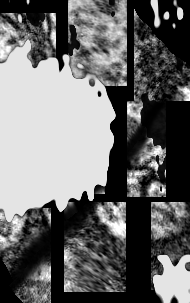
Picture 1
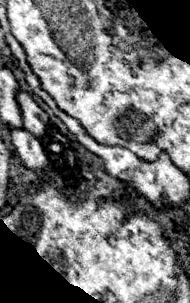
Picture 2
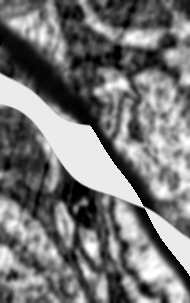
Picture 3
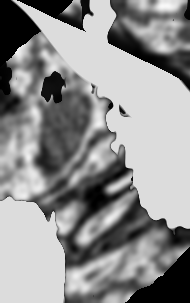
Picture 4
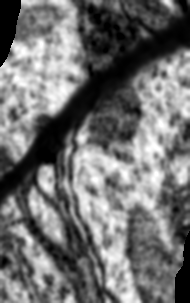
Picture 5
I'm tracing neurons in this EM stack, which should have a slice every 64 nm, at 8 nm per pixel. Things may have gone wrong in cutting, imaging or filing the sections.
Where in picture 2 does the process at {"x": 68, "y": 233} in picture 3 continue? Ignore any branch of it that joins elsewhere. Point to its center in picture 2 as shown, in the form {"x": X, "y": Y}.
{"x": 28, "y": 147}

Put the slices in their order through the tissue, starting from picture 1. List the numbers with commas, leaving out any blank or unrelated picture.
1, 4, 5, 2, 3

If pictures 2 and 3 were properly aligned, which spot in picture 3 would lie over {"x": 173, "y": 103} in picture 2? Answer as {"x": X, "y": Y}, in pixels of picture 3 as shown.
{"x": 168, "y": 125}

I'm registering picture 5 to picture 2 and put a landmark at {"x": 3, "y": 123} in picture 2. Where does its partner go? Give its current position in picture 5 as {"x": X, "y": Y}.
{"x": 29, "y": 212}

